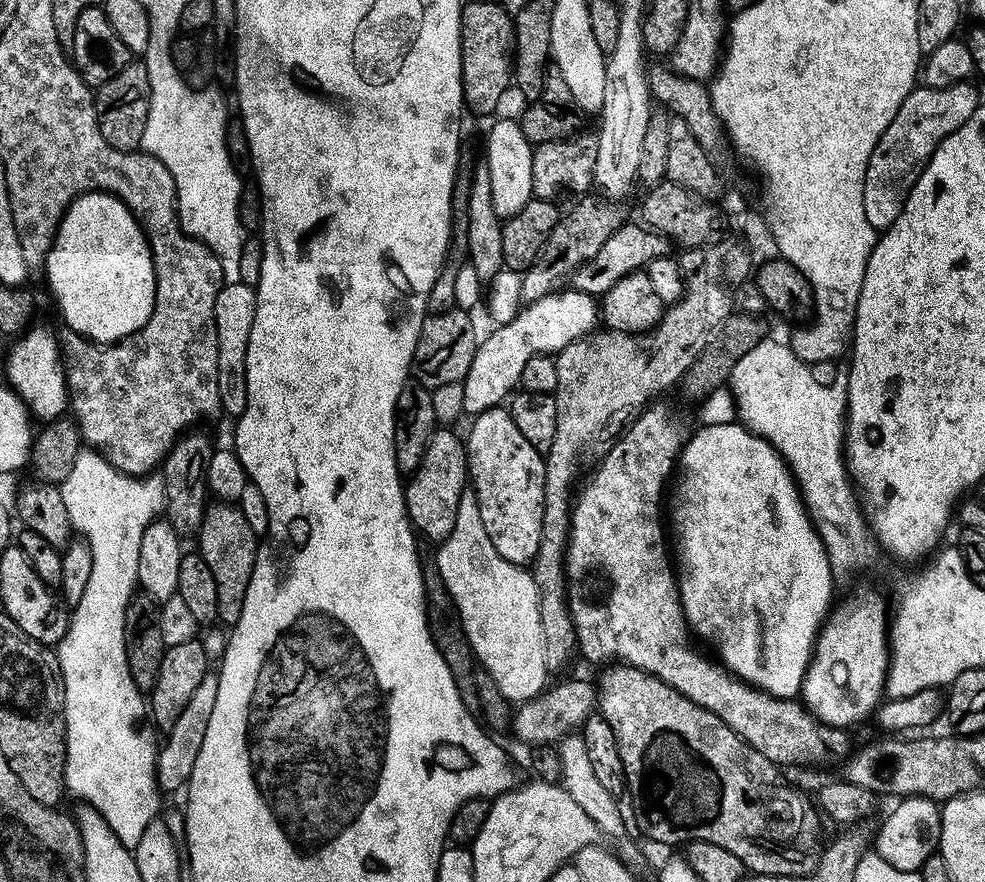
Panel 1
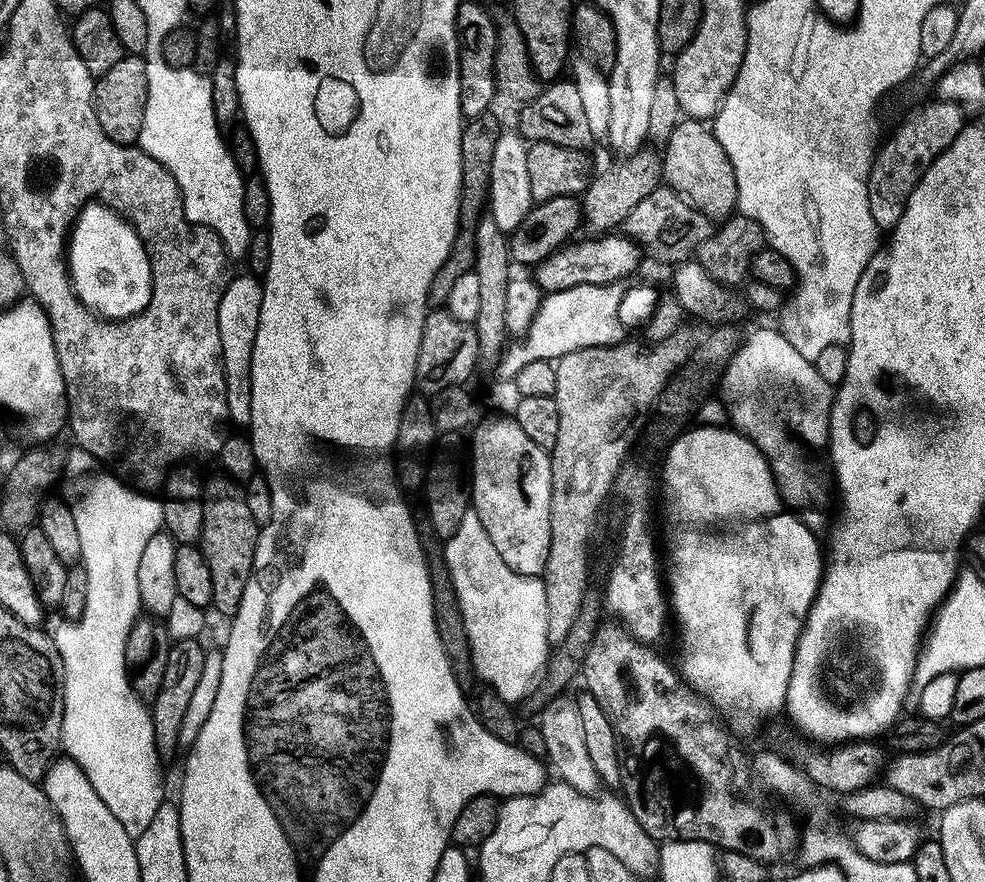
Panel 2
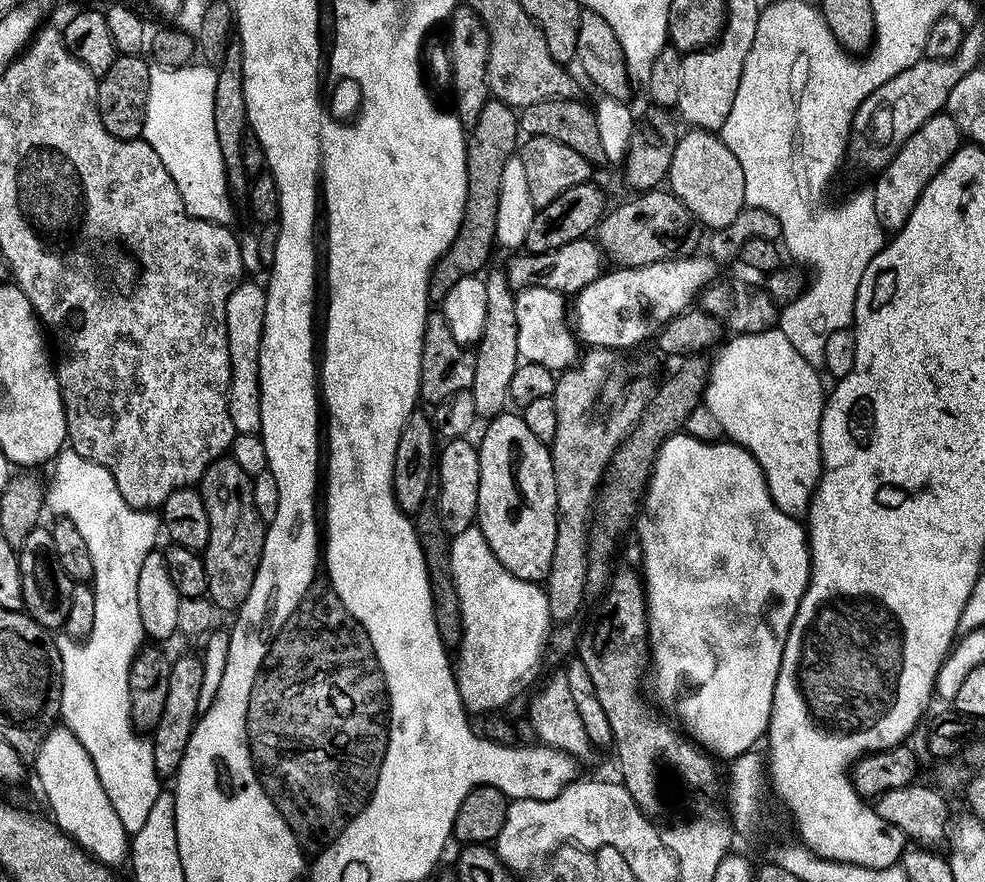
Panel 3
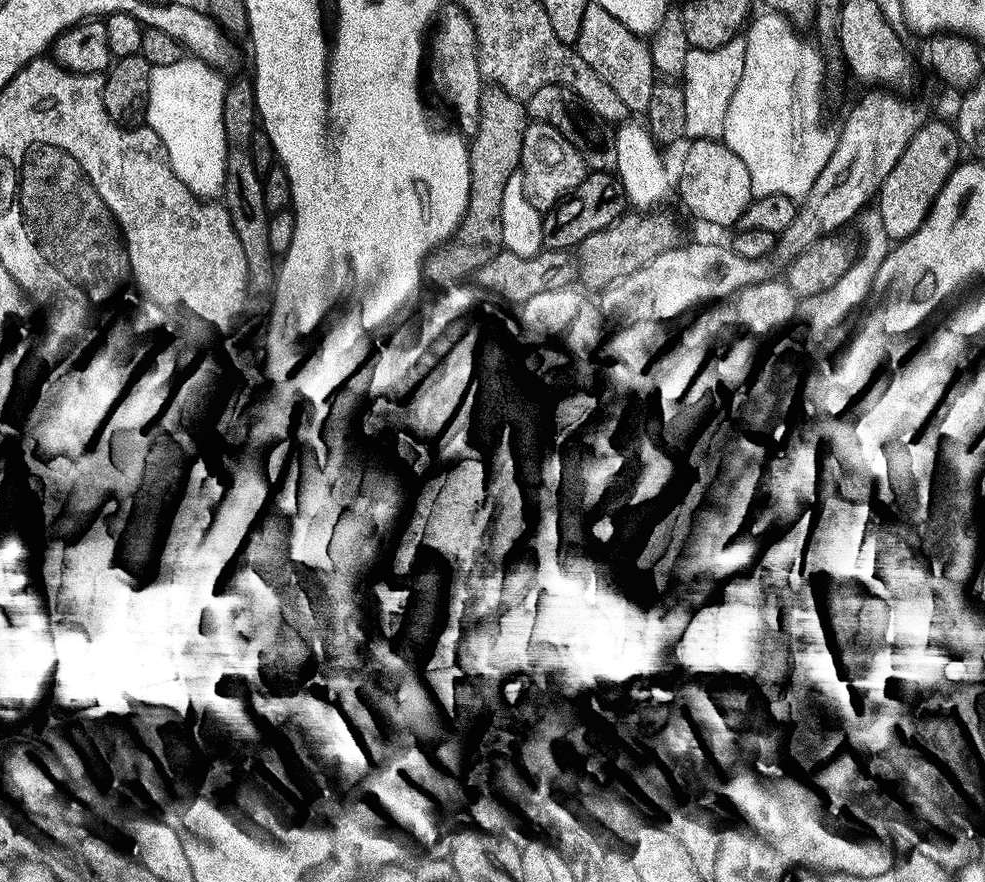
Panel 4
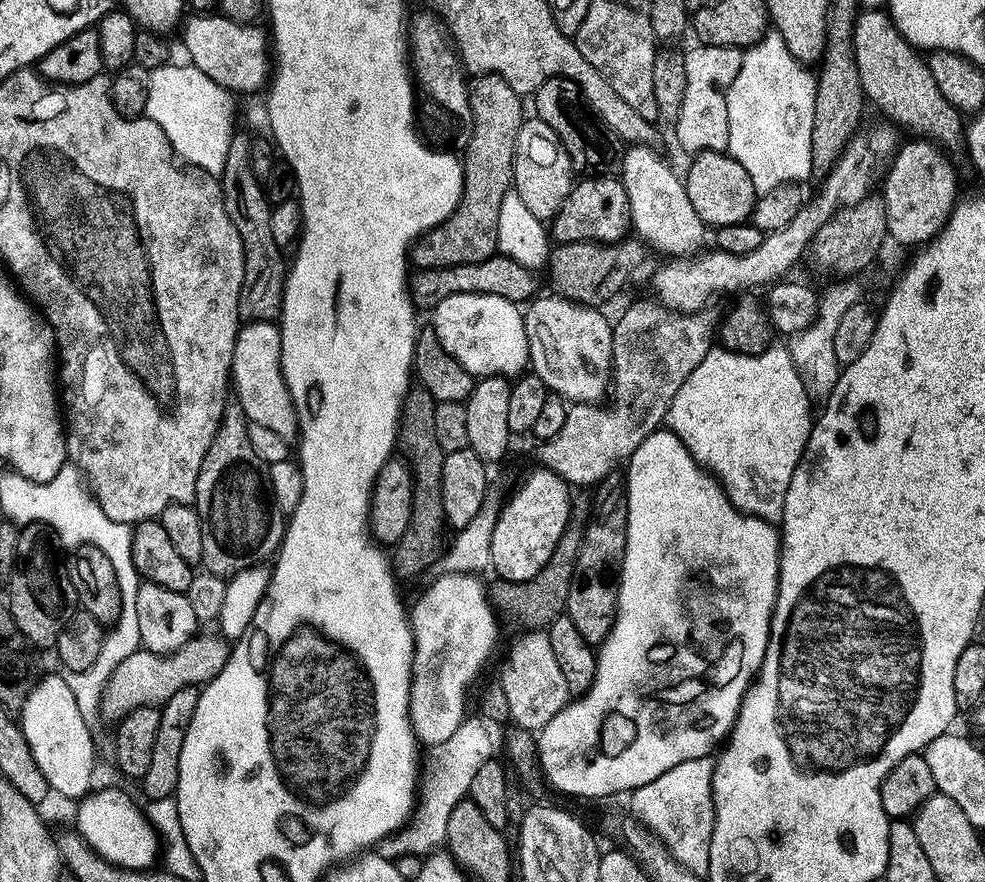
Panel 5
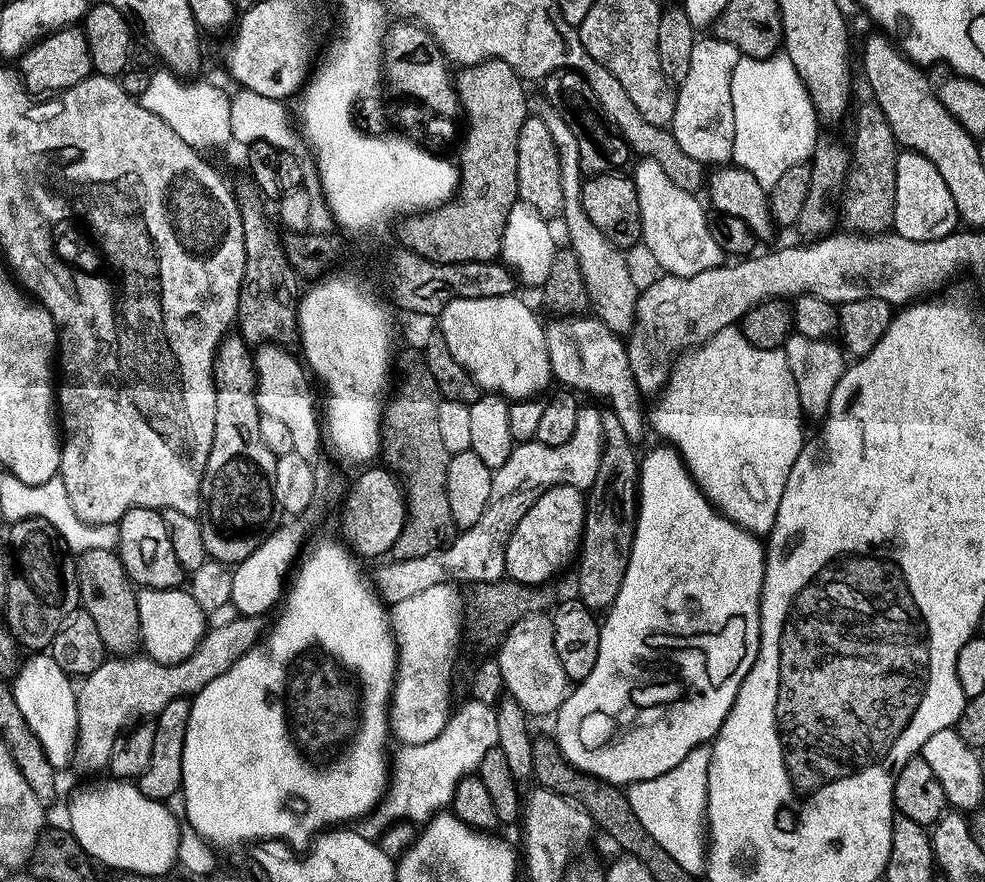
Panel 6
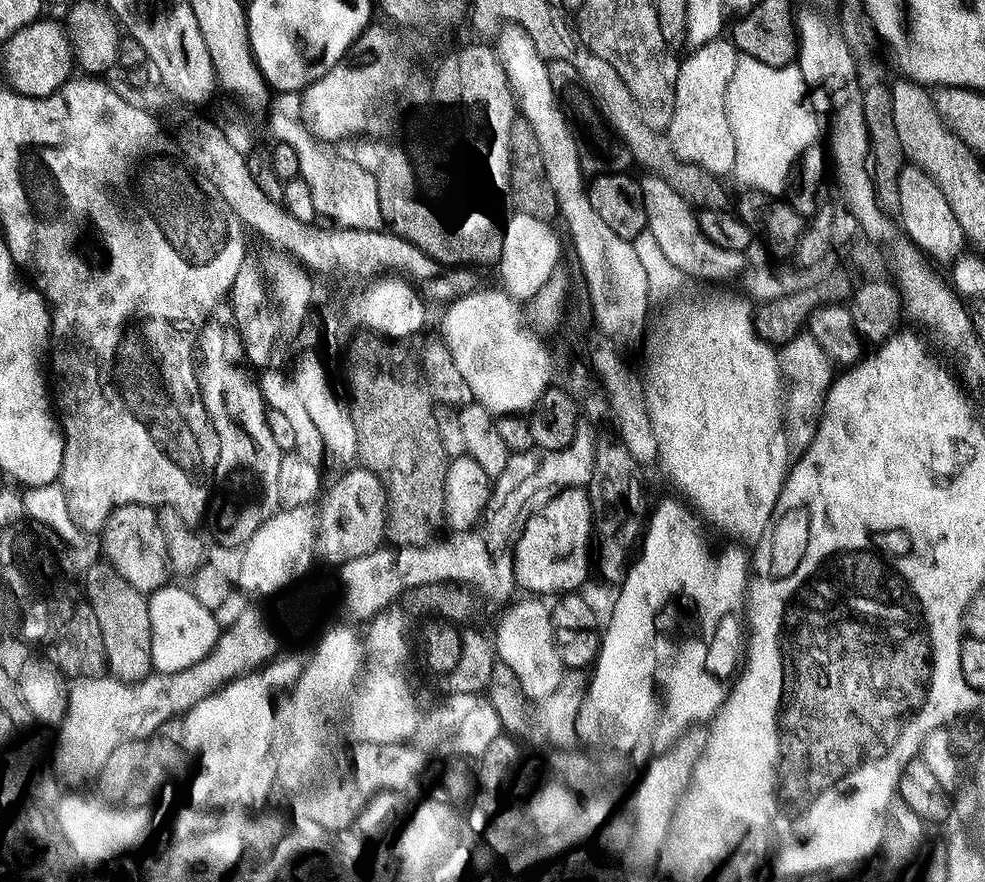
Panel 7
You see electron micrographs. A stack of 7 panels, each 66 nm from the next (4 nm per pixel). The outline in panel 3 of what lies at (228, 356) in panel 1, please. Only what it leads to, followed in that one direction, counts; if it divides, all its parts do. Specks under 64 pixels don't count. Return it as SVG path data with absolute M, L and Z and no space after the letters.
M241 282L230 294L230 302L226 302L226 326L228 327L228 349L230 350L230 366L232 381L228 391L228 409L237 433L253 432L260 427L260 333L266 318L266 292L256 284Z

